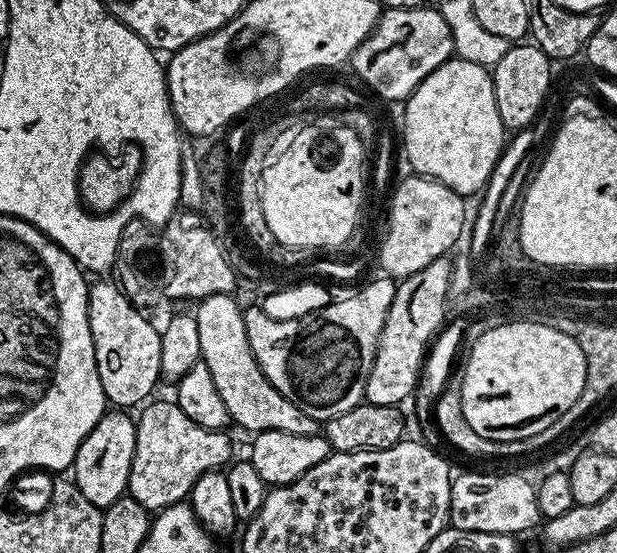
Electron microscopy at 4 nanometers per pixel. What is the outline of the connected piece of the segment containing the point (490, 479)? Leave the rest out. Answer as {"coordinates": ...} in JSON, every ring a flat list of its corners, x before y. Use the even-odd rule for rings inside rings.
{"coordinates":[[461,473,452,482,449,525,454,529,522,535,542,520,536,484,517,473]]}

